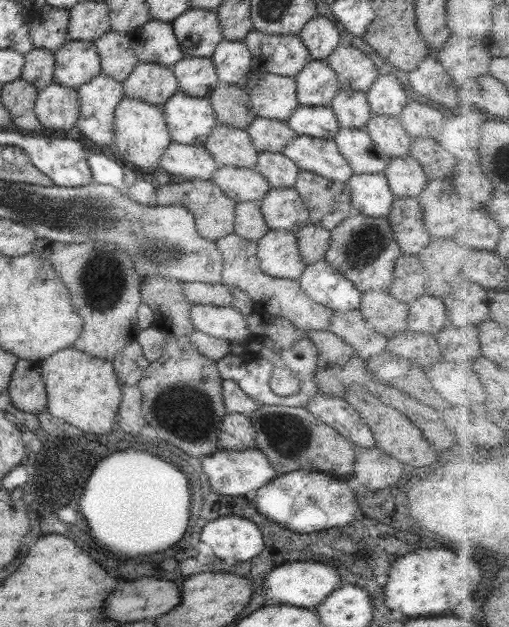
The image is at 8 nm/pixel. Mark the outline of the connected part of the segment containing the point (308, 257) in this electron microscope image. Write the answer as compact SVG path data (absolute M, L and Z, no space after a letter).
M307 224L304 228L295 231L295 239L300 258L306 266L324 260L329 246L329 230Z

